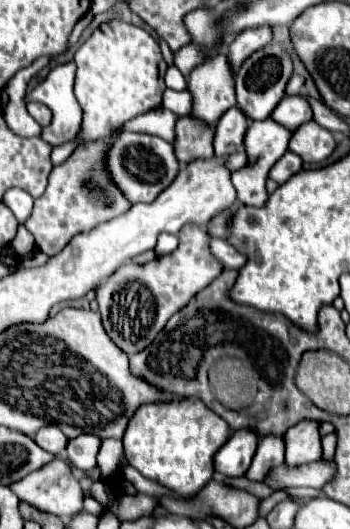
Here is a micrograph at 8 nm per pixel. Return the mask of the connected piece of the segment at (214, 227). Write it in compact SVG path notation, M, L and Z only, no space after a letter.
M225 210L225 212L221 212L221 216L217 216L217 218L213 218L213 222L209 222L207 224L207 234L211 236L211 238L225 238L225 234L227 234L227 230L225 230L225 222L227 222L227 216L229 216L229 210Z

